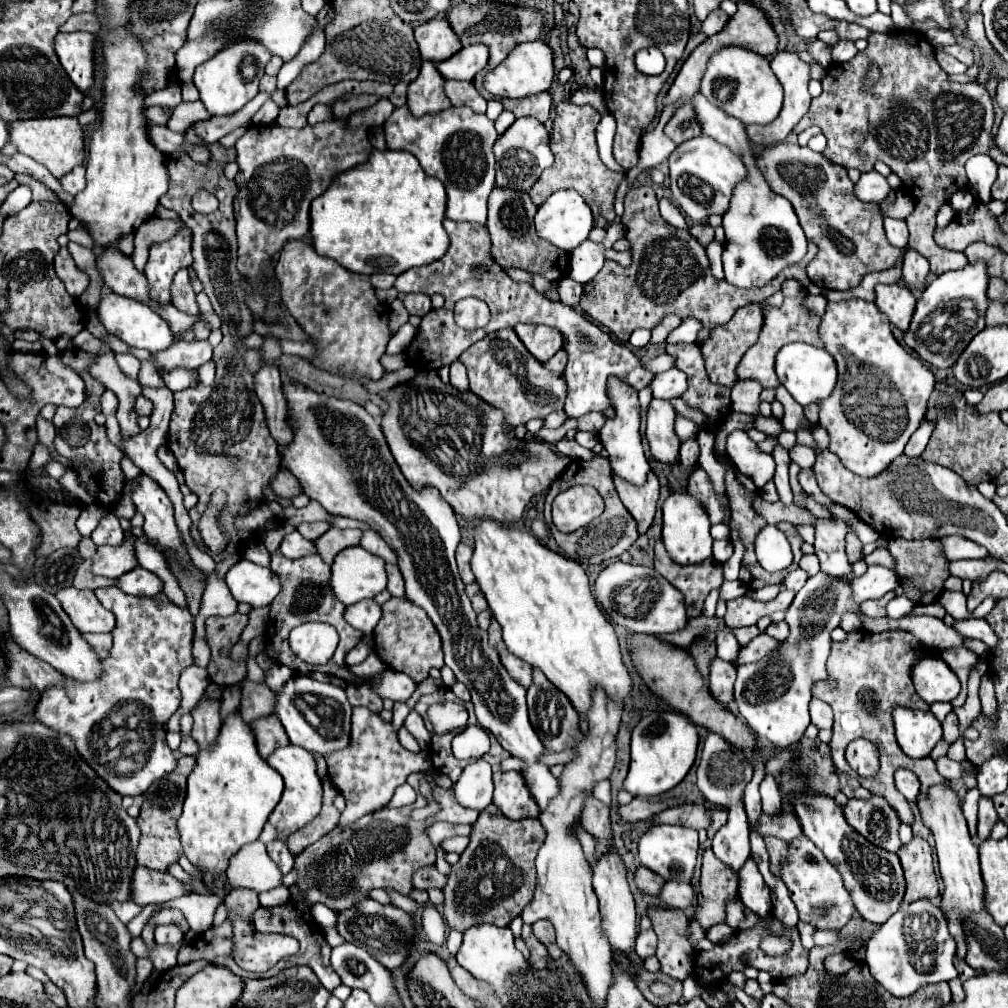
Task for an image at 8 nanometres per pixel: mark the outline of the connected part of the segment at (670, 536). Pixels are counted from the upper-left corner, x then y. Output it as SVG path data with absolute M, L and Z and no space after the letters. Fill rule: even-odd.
M686 488L674 490L662 506L664 512L664 528L662 542L670 552L670 558L678 564L698 564L712 556L712 536L710 536L710 518L706 518L704 506L698 498L690 496Z

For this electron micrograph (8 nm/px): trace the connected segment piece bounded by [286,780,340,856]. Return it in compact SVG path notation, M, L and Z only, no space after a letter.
M326 780L324 782L324 800L322 800L320 814L312 822L308 822L302 830L296 830L294 834L290 834L290 838L286 840L286 844L288 844L288 848L294 856L300 854L306 846L314 844L318 838L326 836L338 824L340 812L332 804L336 794L338 794L338 790L330 784L330 780Z

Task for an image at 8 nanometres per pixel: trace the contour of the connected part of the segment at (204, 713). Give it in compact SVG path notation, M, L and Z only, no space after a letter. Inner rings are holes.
M200 700L198 708L192 712L194 716L194 728L192 728L192 738L198 742L202 750L210 750L220 734L222 722L220 722L220 704L210 702L210 700Z

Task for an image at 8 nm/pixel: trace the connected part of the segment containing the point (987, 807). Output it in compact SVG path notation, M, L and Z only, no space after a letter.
M982 796L980 798L980 808L978 808L978 838L984 840L990 836L990 830L994 826L994 822L998 820L998 814L994 810L992 798Z

